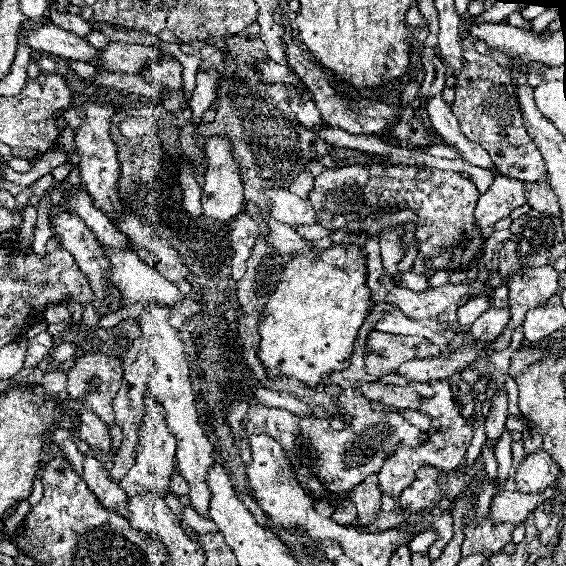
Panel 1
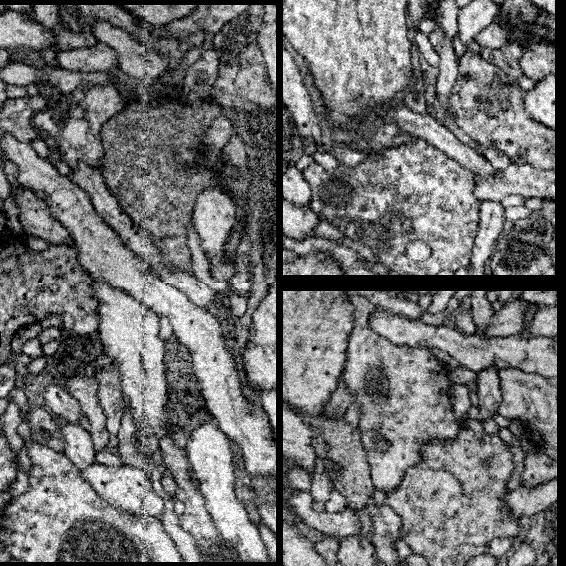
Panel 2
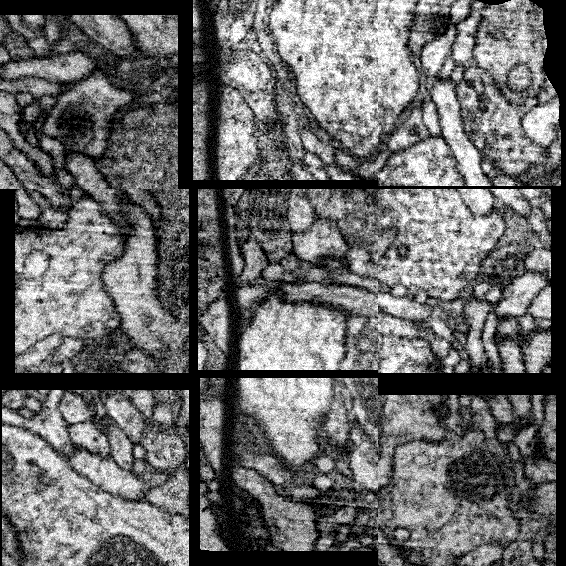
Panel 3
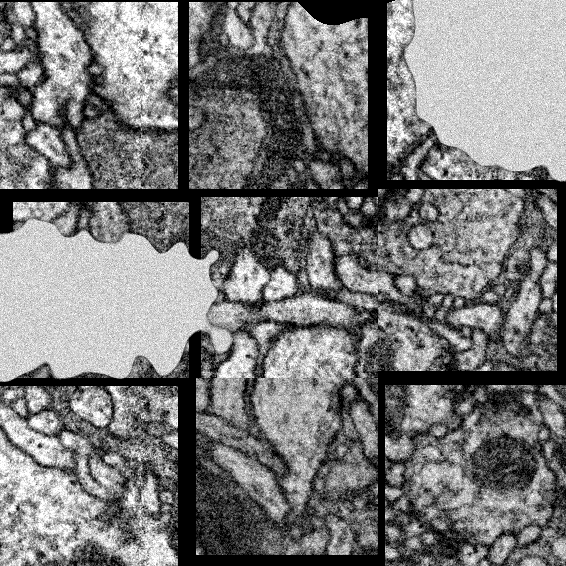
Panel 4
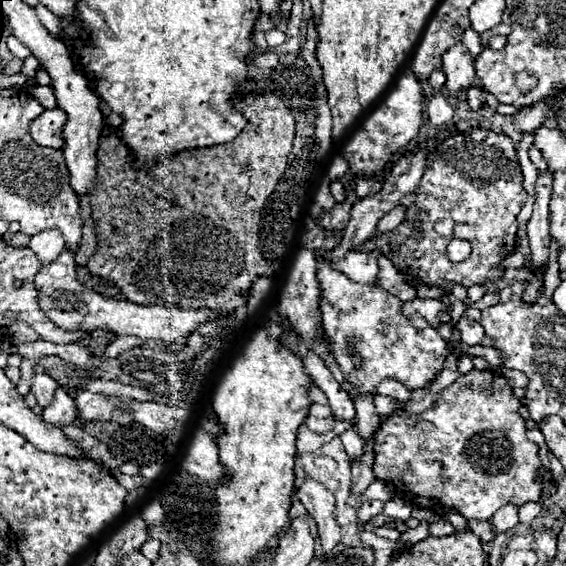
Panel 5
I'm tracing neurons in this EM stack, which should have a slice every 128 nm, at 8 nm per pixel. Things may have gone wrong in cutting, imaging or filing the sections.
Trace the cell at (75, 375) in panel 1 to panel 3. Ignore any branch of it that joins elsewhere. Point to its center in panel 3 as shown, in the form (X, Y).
(122, 452)

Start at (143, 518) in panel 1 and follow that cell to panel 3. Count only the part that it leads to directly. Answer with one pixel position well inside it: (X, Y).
(105, 473)

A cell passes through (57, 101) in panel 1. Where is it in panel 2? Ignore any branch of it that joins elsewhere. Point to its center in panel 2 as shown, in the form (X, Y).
(16, 118)

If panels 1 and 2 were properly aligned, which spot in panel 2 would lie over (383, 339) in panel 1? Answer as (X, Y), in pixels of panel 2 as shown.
(373, 346)

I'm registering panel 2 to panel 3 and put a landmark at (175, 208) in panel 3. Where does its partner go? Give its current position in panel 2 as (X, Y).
(139, 218)

